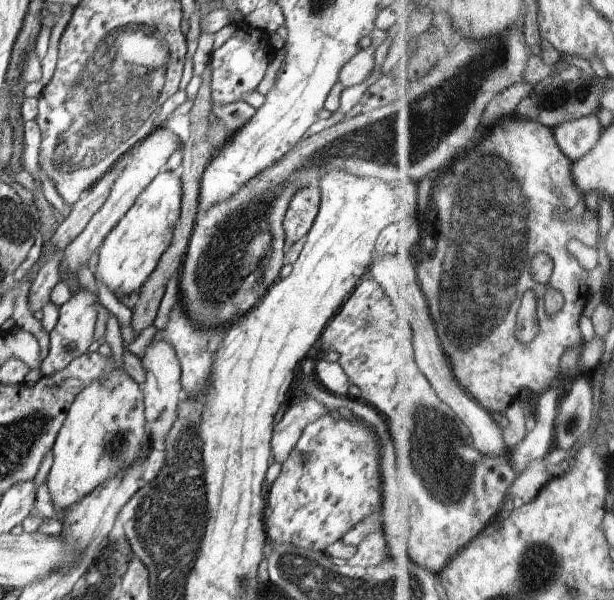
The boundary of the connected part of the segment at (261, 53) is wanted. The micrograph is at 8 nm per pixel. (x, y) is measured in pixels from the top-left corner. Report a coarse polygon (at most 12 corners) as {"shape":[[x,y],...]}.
{"shape":[[239,26],[210,54],[212,105],[256,91],[272,61],[265,33]]}

